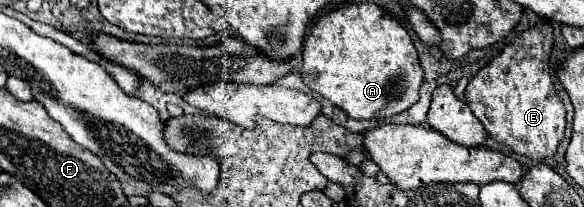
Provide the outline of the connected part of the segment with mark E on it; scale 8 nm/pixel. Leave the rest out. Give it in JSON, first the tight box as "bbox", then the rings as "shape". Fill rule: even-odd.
{"bbox":[465,21,565,161],"shape":[[[547,21],[519,33],[501,55],[485,65],[467,85],[465,99],[489,137],[521,157],[543,161],[557,153],[565,133],[565,105],[559,99],[549,69],[553,29]]]}

